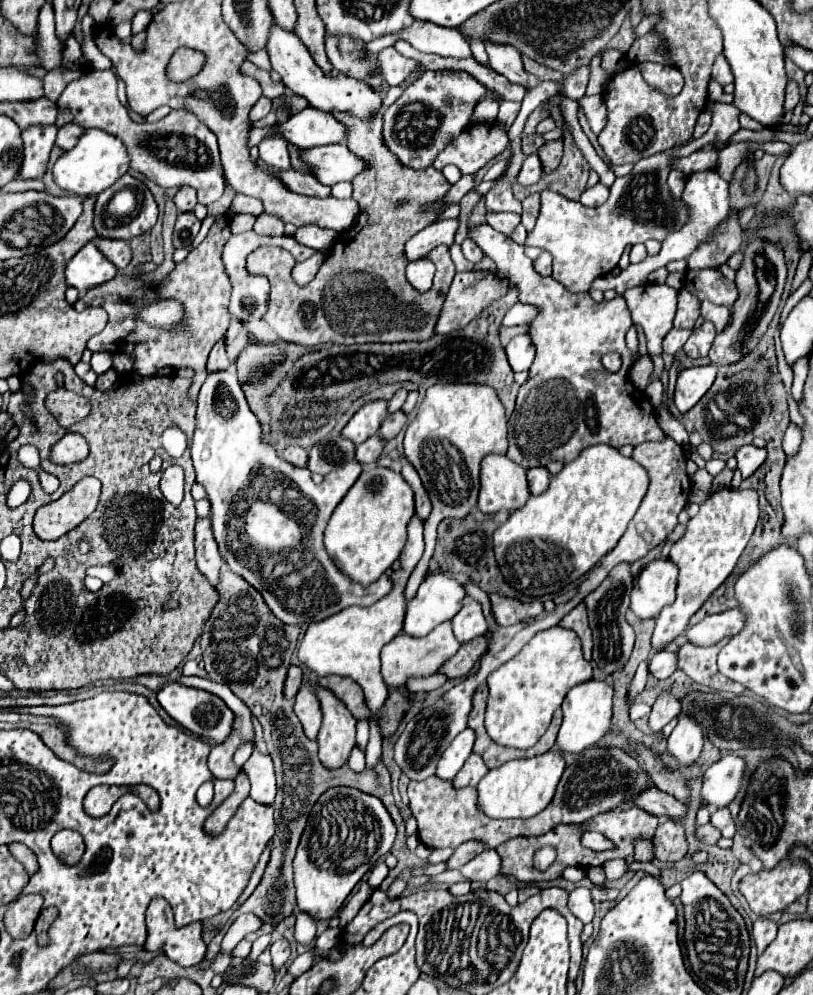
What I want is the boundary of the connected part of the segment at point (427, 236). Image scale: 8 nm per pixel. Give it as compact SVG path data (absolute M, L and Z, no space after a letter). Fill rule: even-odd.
M447 218L447 220L439 220L427 228L423 228L417 236L413 236L407 246L405 246L405 256L409 260L419 260L423 256L427 256L435 246L449 246L453 244L455 232L459 228L459 220L457 218Z

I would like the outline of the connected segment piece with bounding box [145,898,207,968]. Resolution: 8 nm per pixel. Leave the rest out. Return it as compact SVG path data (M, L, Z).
M153 898L147 908L149 936L145 948L165 952L175 964L187 968L197 966L207 956L207 944L201 938L201 922L175 928L171 906L163 898Z

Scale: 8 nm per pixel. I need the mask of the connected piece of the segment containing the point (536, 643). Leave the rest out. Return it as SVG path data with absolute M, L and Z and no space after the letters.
M553 626L537 632L513 660L489 674L489 700L485 712L487 734L501 746L531 748L545 734L545 728L549 726L553 712L563 704L565 694L591 678L593 668L583 658L581 642L573 630Z

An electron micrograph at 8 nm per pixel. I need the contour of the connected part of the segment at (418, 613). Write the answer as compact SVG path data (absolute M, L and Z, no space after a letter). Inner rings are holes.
M431 574L421 582L417 596L407 604L403 632L413 638L427 636L441 622L451 620L463 606L465 590L443 574Z

